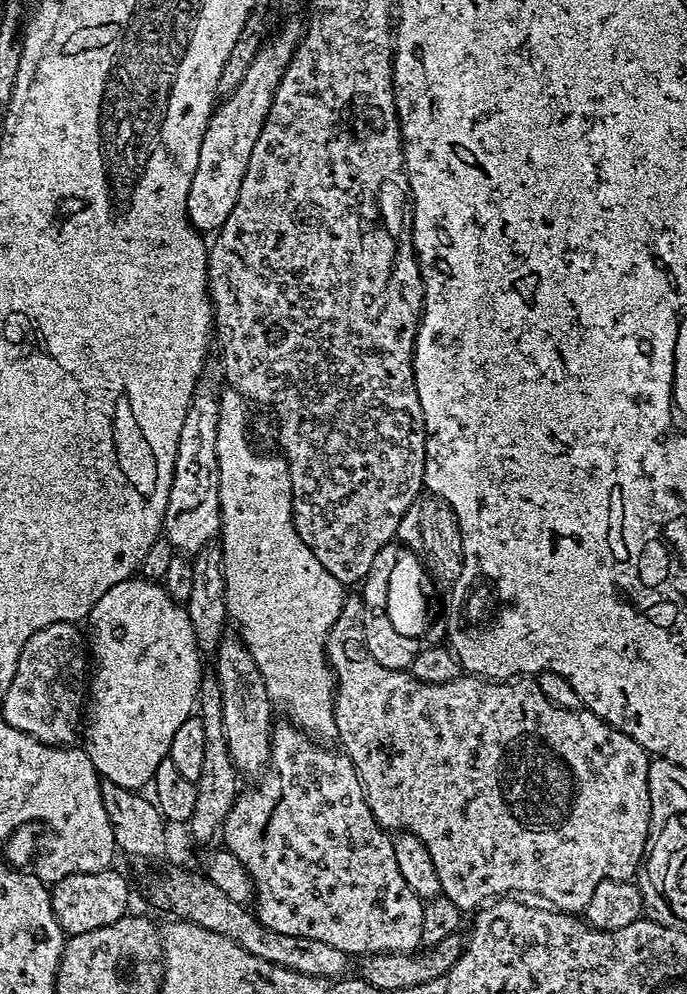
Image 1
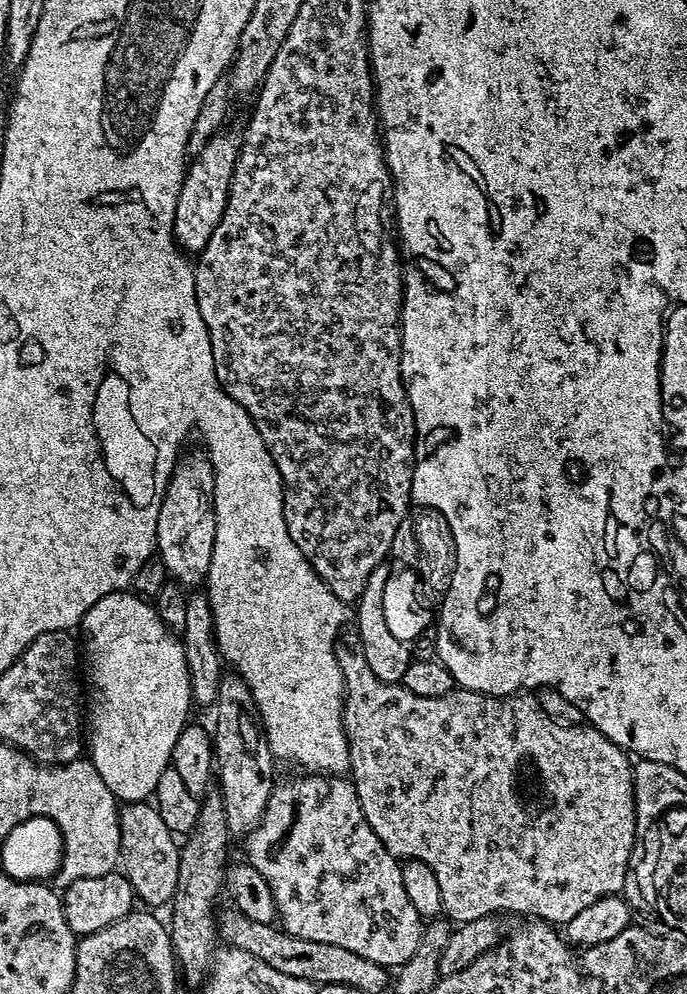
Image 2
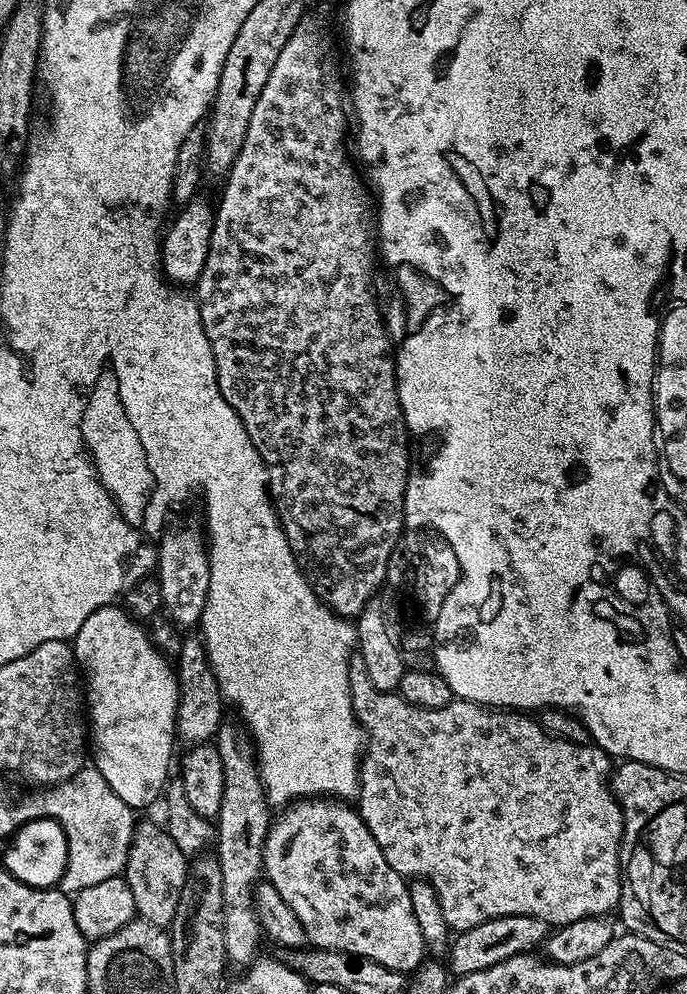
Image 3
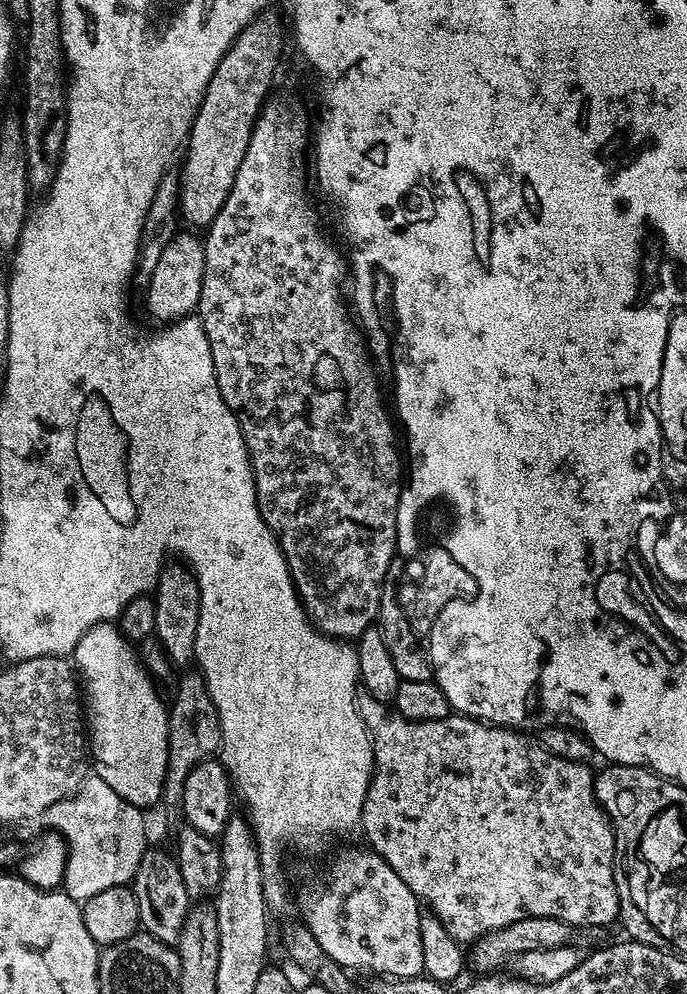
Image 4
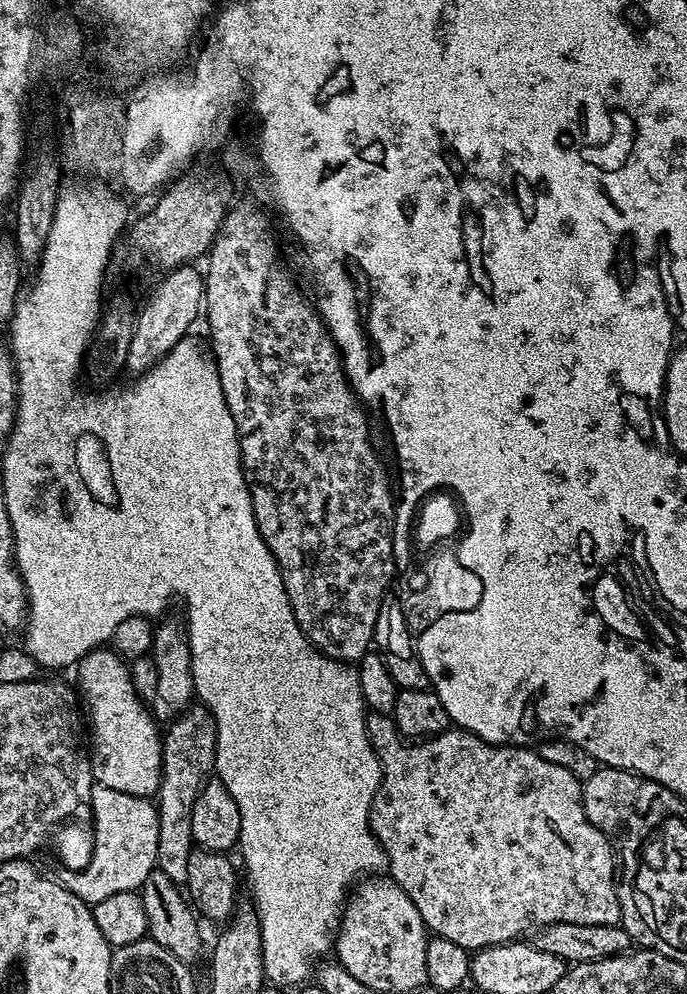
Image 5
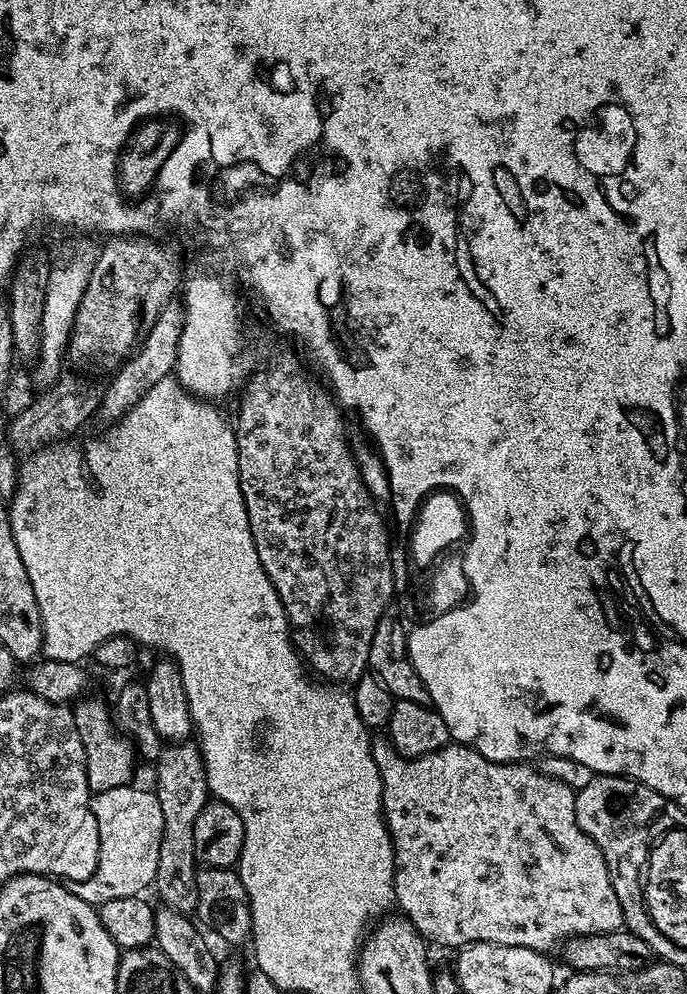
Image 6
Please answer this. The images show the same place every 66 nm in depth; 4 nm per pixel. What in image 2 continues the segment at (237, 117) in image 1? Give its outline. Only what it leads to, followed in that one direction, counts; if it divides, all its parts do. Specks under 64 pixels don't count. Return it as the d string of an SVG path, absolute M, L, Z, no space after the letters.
M220 130L206 142L199 157L191 161L190 167L184 173L184 185L178 194L178 206L174 216L174 232L176 243L185 253L199 254L210 242L210 234L218 230L218 222L222 222L222 214L226 210L226 202L230 194L236 163L240 158L239 135Z

